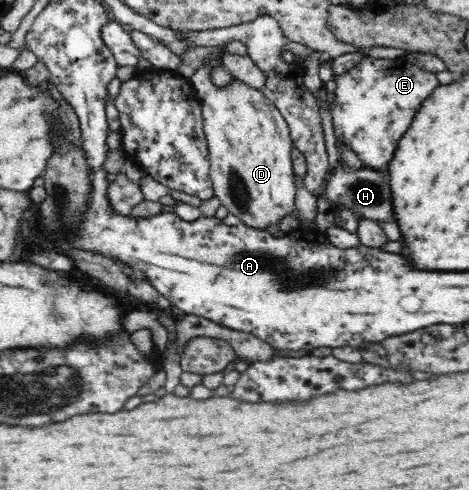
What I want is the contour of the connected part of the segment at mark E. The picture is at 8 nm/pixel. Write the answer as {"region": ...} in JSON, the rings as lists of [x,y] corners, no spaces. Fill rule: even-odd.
{"region":[[[407,58],[398,59],[365,59],[356,67],[336,75],[335,96],[332,101],[333,125],[338,141],[343,141],[349,149],[353,149],[363,165],[373,169],[383,169],[389,165],[399,140],[411,127],[423,102],[440,86],[435,73],[421,69]]]}

